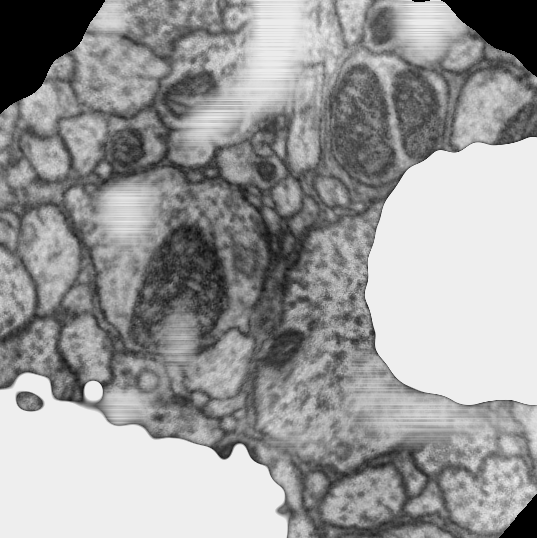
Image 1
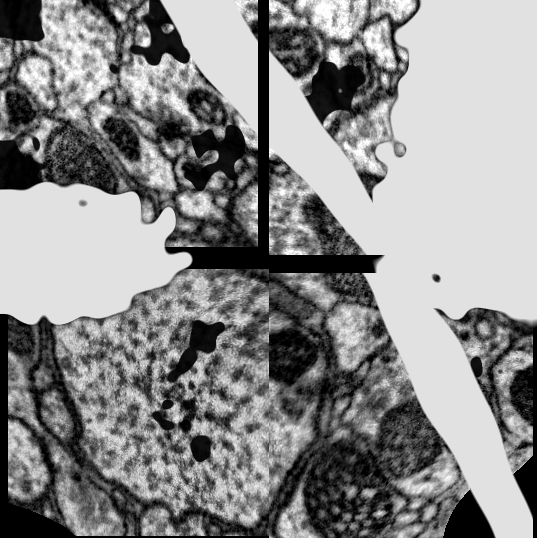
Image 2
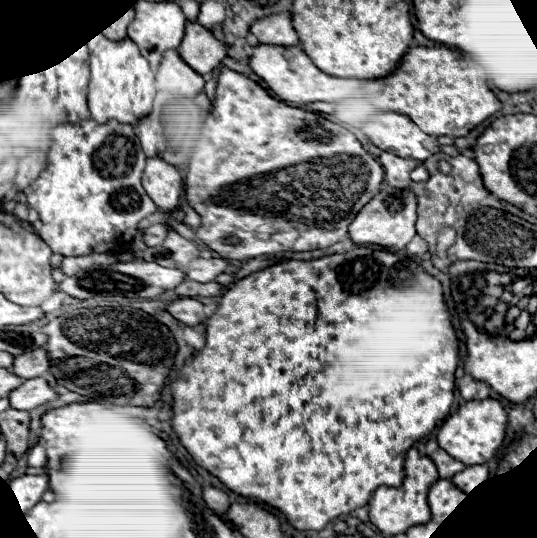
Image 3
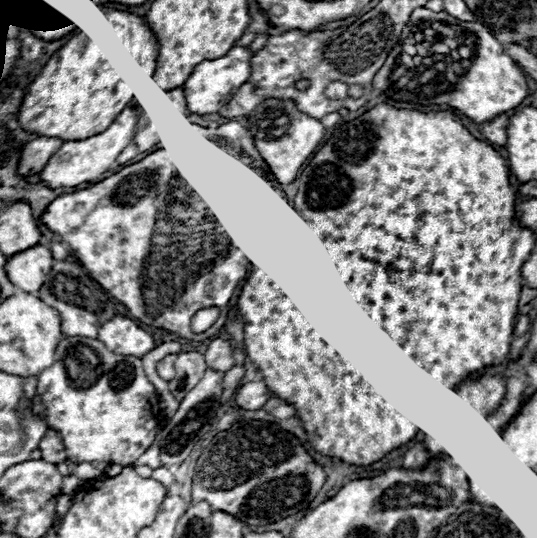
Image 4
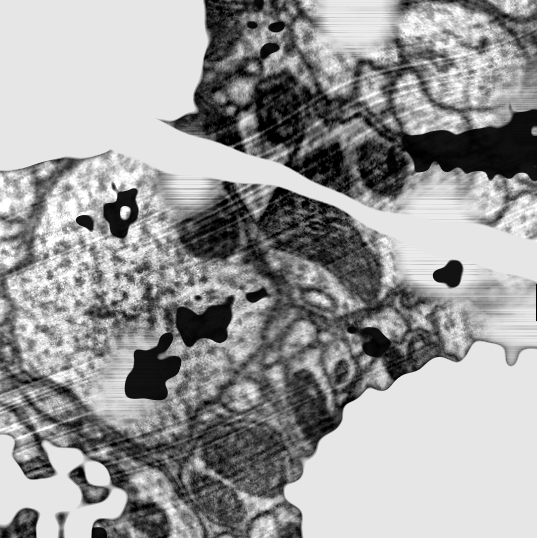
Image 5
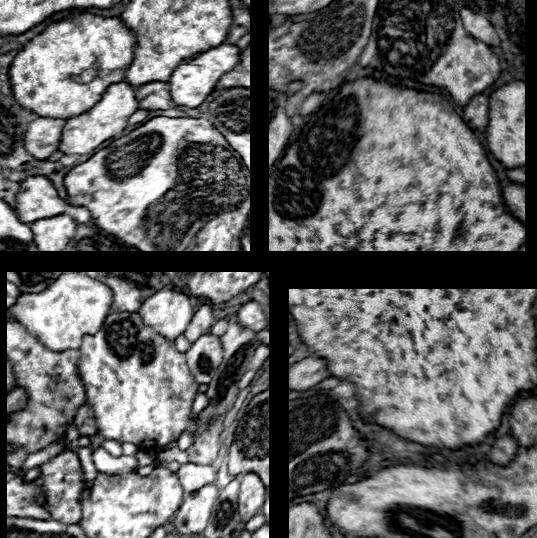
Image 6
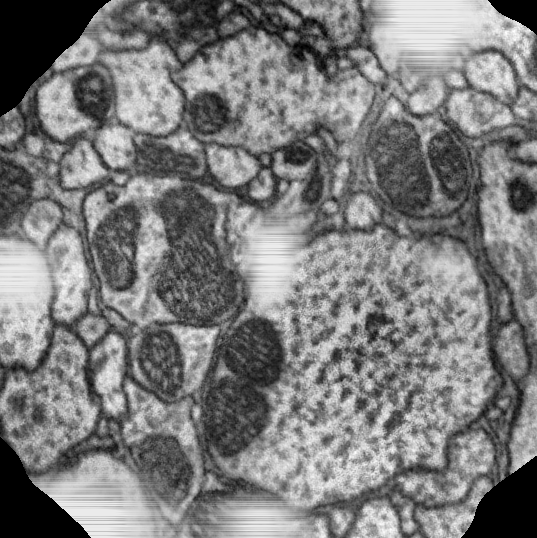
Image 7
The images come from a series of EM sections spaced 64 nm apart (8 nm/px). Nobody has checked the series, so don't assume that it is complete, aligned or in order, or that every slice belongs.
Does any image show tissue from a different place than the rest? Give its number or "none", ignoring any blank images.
none

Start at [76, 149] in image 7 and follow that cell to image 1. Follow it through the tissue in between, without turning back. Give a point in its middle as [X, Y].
[51, 159]

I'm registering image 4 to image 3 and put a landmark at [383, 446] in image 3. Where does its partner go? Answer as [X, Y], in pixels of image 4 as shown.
[493, 236]

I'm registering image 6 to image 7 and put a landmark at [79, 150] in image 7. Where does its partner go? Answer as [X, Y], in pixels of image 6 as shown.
[31, 207]

